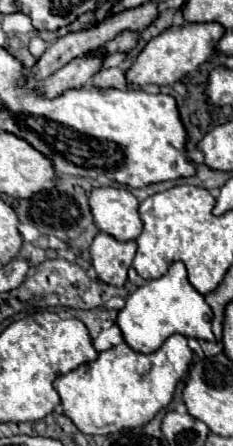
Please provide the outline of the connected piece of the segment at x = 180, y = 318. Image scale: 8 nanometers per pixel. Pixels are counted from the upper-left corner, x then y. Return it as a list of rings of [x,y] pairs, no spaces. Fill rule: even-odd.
[[[172,263],[168,273],[160,279],[148,281],[146,285],[138,287],[132,295],[126,297],[124,309],[118,311],[116,325],[122,331],[124,343],[128,343],[138,353],[152,353],[162,347],[162,343],[174,335],[180,333],[184,337],[214,341],[212,333],[212,309],[204,301],[204,295],[200,295],[188,281],[188,273],[184,263]]]

